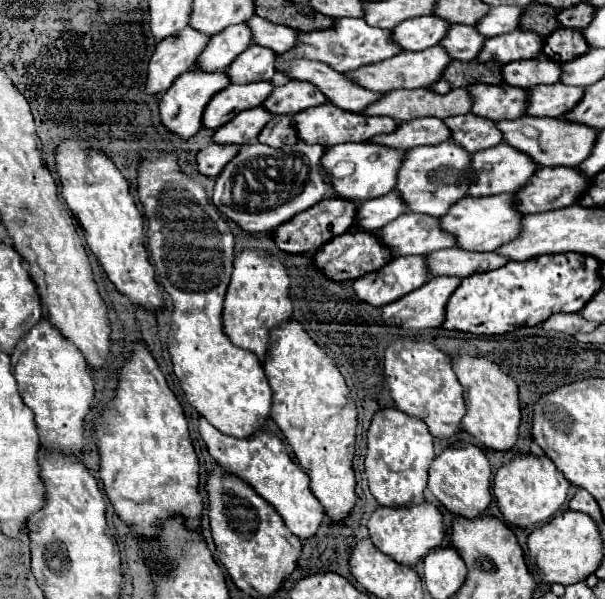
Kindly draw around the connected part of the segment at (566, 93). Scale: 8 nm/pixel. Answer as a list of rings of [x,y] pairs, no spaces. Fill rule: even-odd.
[[[554,84],[554,86],[532,86],[528,88],[528,92],[530,92],[530,104],[526,114],[562,118],[562,114],[568,114],[572,108],[578,106],[584,88]]]

